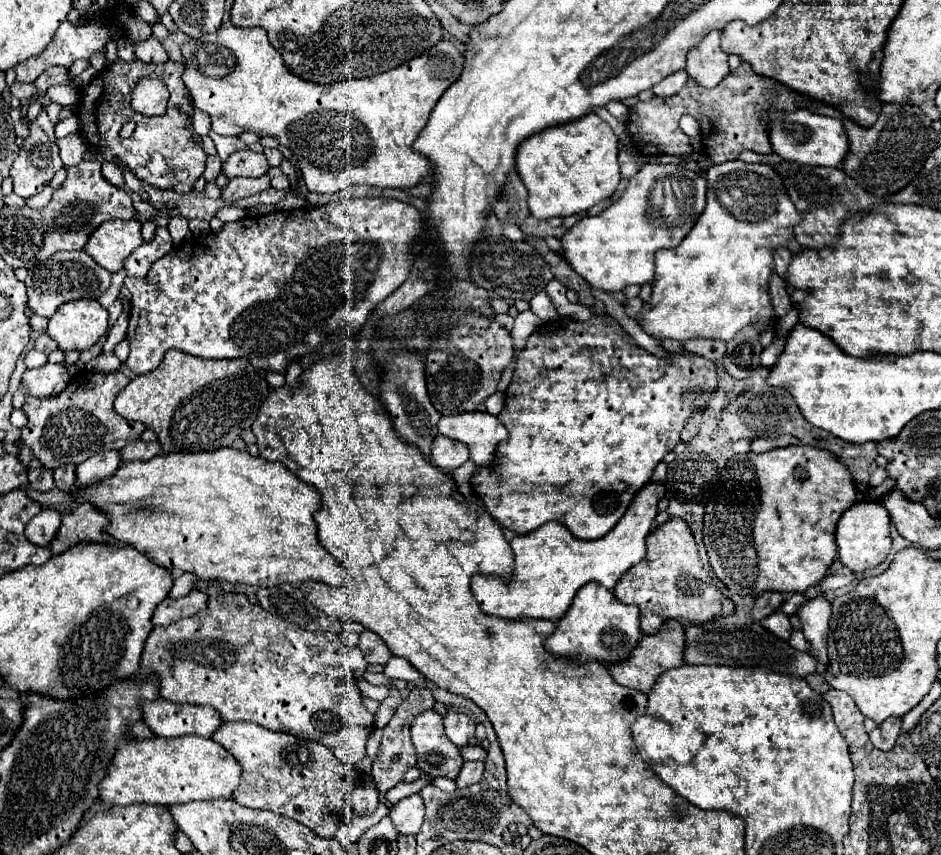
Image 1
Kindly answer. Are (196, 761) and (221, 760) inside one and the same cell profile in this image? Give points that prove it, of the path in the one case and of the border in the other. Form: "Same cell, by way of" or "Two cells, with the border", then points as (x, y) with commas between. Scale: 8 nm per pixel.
Same cell, by way of (209, 761)

